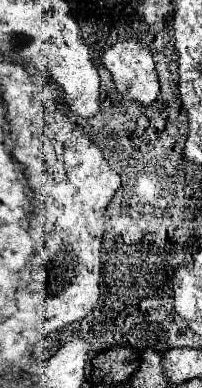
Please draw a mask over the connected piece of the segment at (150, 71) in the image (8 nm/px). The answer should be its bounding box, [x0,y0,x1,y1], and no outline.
[101,41,159,105]

